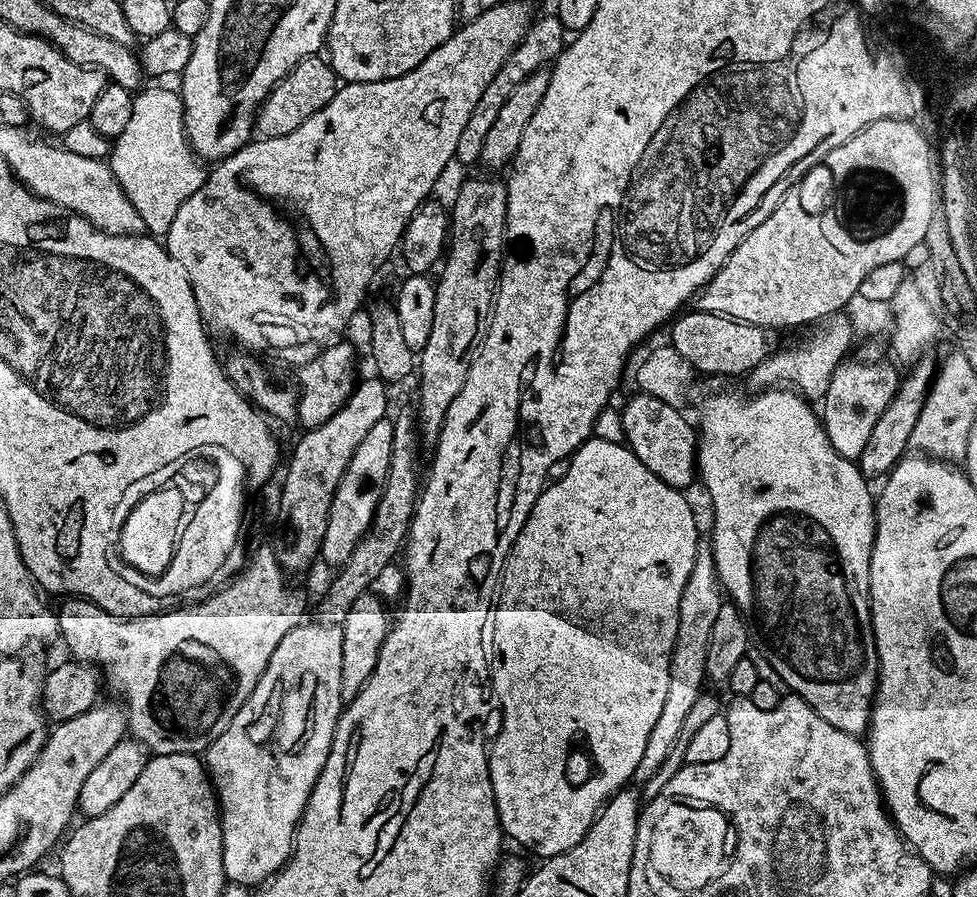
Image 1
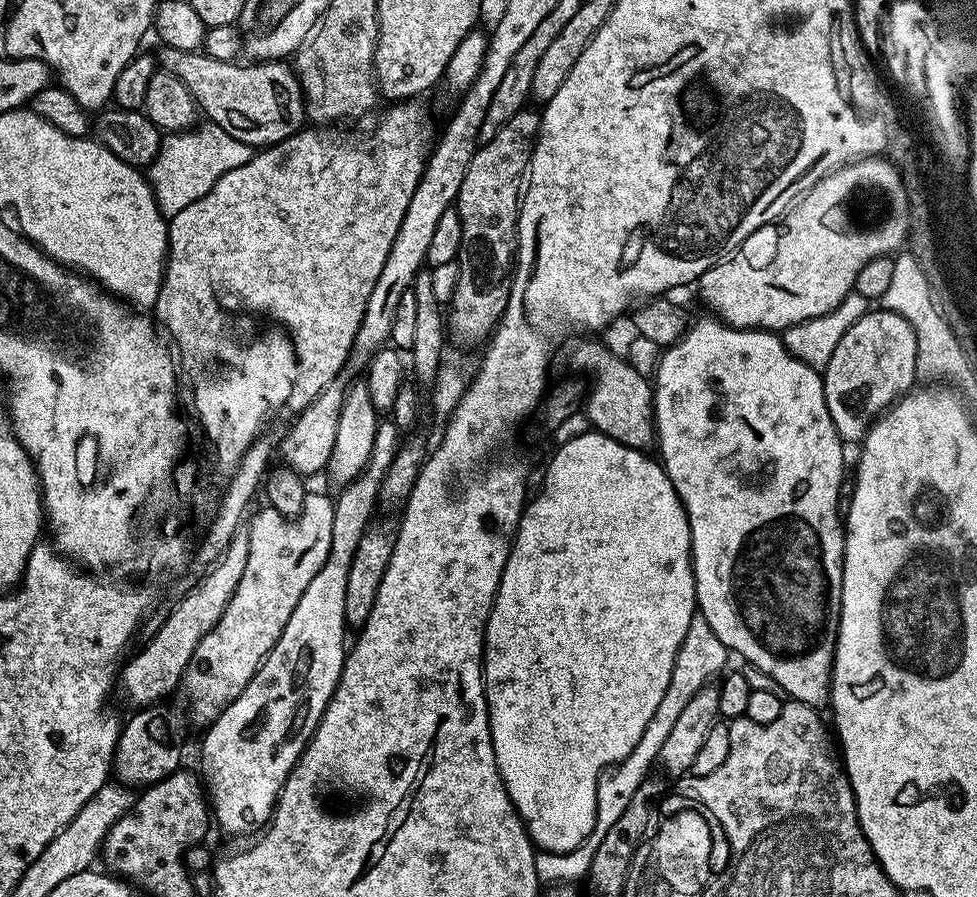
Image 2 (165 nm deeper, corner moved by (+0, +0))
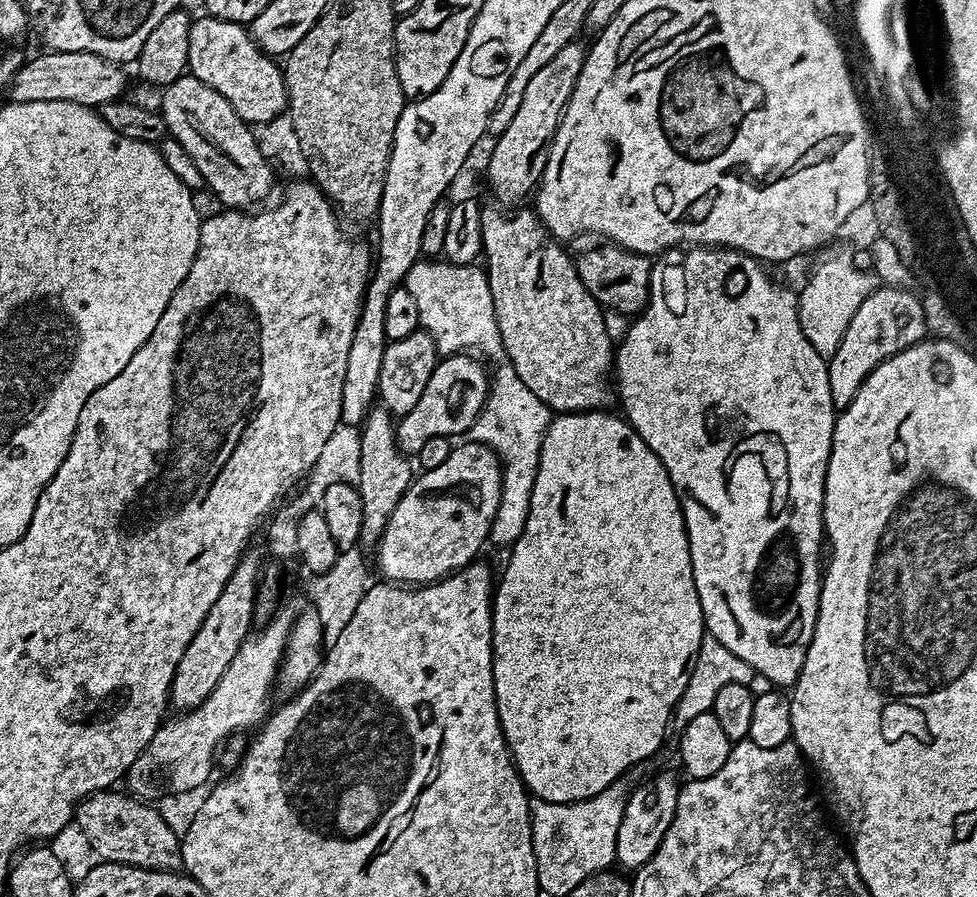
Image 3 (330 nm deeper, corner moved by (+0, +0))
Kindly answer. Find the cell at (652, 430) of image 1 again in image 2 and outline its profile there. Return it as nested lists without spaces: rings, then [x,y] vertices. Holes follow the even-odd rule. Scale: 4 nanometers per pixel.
[[[584,340],[574,345],[572,364],[584,372],[596,372],[597,380],[586,392],[586,411],[593,429],[631,448],[648,450],[648,447],[653,447],[656,425],[652,407],[653,385],[649,377],[638,374],[623,355],[615,356],[606,345],[596,340]]]

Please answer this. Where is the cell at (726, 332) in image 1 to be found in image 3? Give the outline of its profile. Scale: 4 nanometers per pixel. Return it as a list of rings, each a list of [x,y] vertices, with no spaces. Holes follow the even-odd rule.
[[[611,242],[588,244],[580,253],[575,253],[576,269],[593,298],[605,309],[613,308],[627,318],[643,313],[650,299],[650,283],[652,263],[649,257],[632,252],[629,248],[621,248]]]

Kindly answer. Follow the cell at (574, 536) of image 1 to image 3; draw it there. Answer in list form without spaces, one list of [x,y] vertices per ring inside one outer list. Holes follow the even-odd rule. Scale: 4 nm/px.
[[[608,410],[570,412],[557,415],[548,425],[541,442],[540,461],[536,467],[536,481],[532,487],[532,497],[530,498],[528,524],[522,530],[520,539],[511,545],[509,552],[512,553],[508,556],[508,565],[504,568],[504,577],[501,580],[499,577],[492,597],[492,673],[494,674],[496,709],[500,715],[500,729],[504,732],[504,741],[508,743],[508,750],[512,754],[512,763],[516,765],[516,771],[520,773],[520,778],[523,780],[525,788],[535,799],[545,800],[546,802],[569,804],[570,802],[594,798],[594,794],[598,794],[612,784],[617,783],[623,777],[620,775],[627,768],[632,768],[635,764],[640,764],[643,760],[650,759],[663,746],[664,735],[668,732],[668,724],[670,728],[670,721],[673,719],[676,703],[680,701],[682,690],[686,690],[686,686],[690,682],[690,674],[694,670],[694,662],[698,658],[698,646],[702,646],[702,638],[706,635],[702,606],[698,598],[698,590],[694,586],[688,531],[684,525],[684,512],[680,509],[680,497],[676,491],[676,485],[668,477],[666,466],[662,466],[662,462],[657,458],[656,453],[650,450],[650,446],[646,446],[644,439],[633,430],[627,419],[617,416],[611,416]]]

